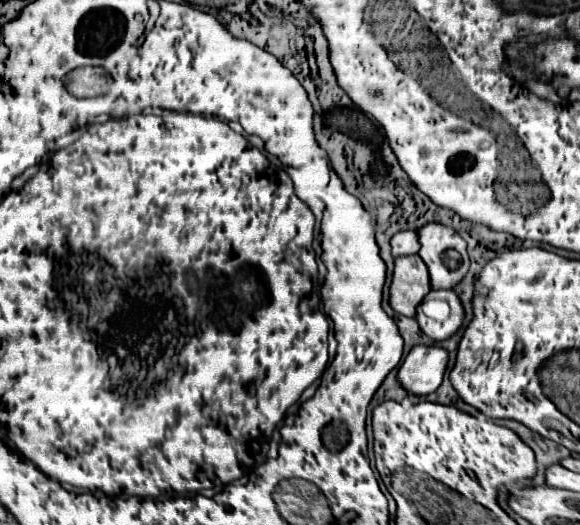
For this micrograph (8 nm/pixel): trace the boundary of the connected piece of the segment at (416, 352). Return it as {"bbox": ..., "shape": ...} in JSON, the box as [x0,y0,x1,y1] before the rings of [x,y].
{"bbox":[399,344,447,396],"shape":[[[417,344],[399,366],[401,388],[415,396],[427,396],[439,388],[447,368],[447,350],[441,346]]]}

